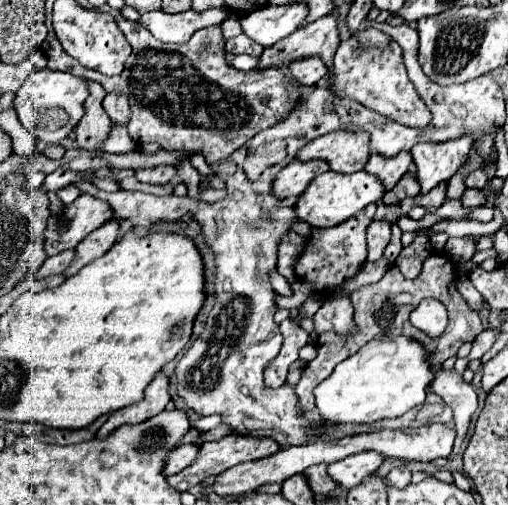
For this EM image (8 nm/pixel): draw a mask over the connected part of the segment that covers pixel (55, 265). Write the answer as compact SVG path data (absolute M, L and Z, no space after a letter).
M69 249L69 251L63 251L61 255L45 259L41 269L35 271L33 275L29 275L27 279L41 279L41 277L49 277L49 275L55 275L55 273L63 273L71 265L73 255L75 255L75 249Z

